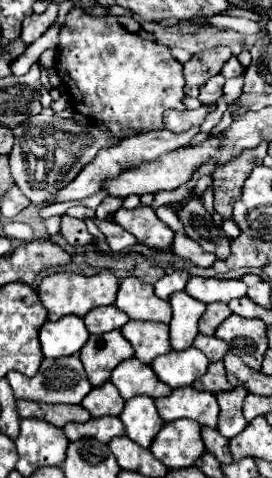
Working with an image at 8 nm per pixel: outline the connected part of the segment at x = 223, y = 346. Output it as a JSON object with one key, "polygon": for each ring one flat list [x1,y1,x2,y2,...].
{"polygon":[[198,333,196,339,194,339,194,345,210,359,210,361,222,361,224,353,228,351,228,343,224,343,222,339,218,337,208,337,208,335,202,335]]}

